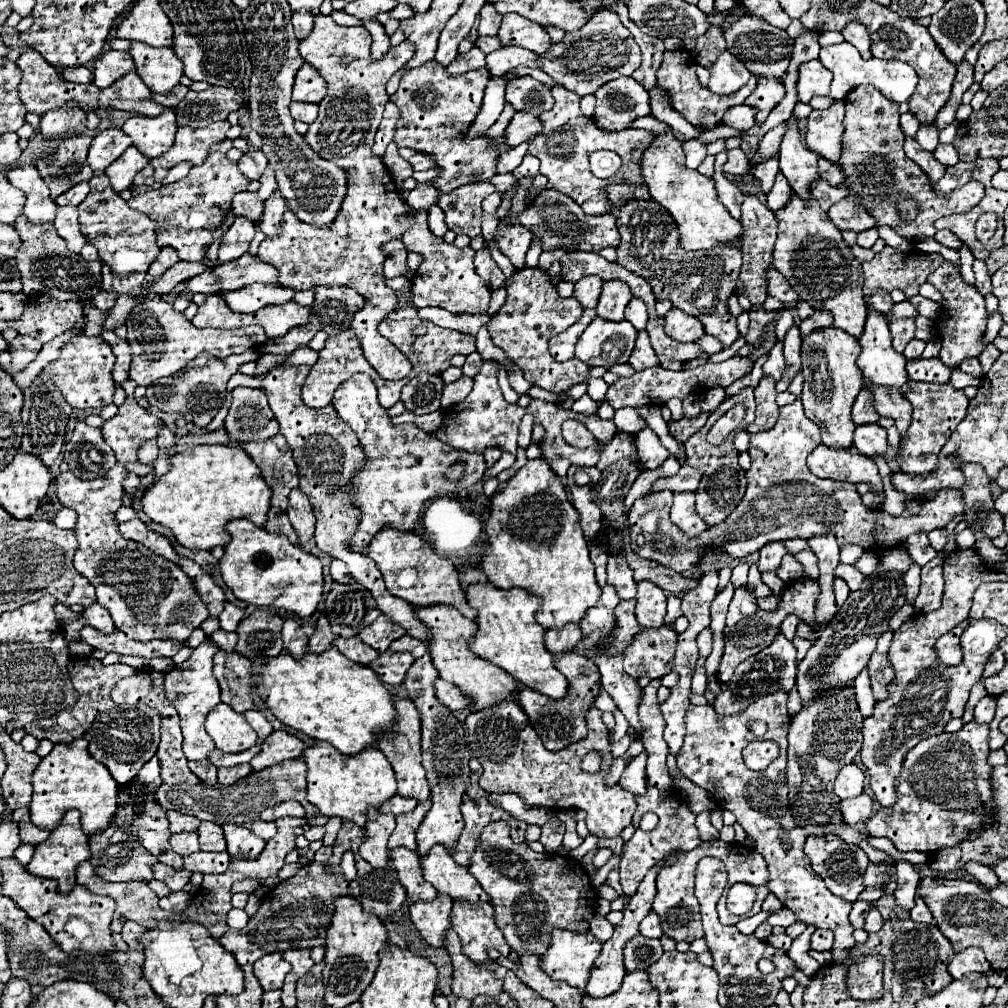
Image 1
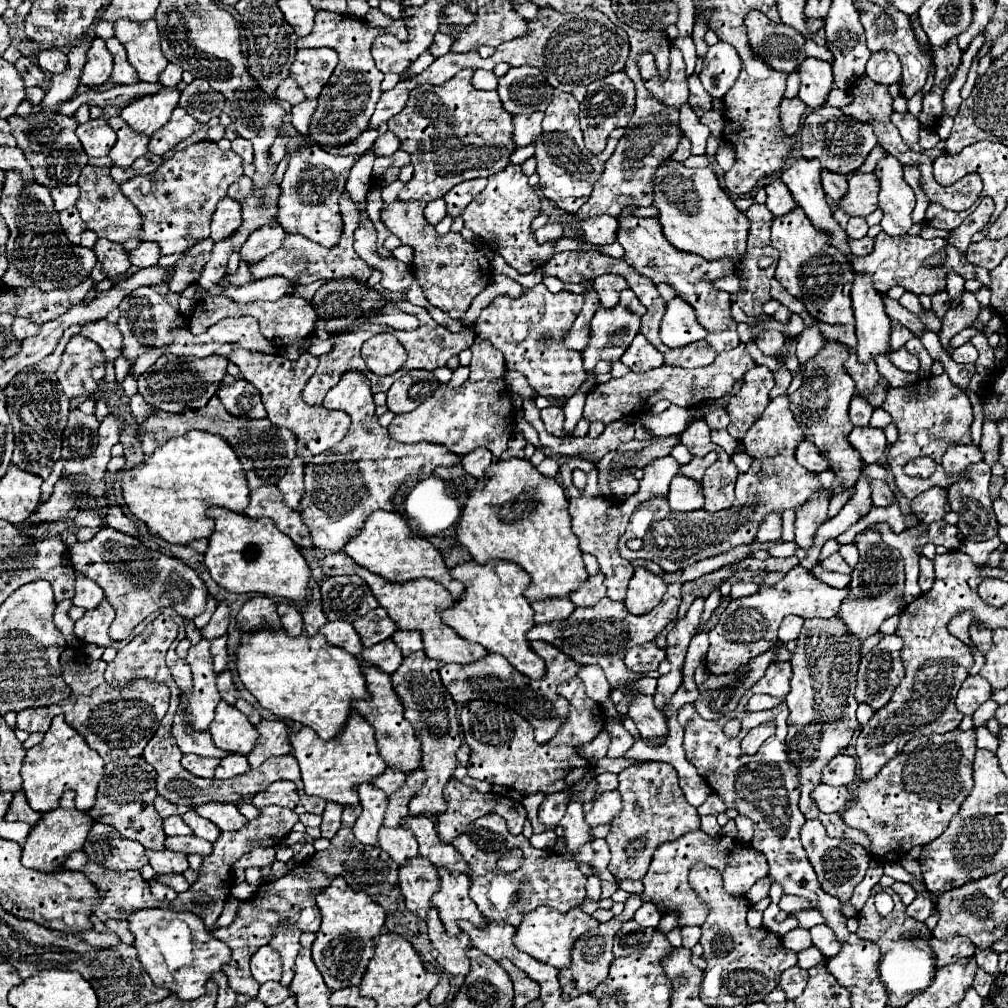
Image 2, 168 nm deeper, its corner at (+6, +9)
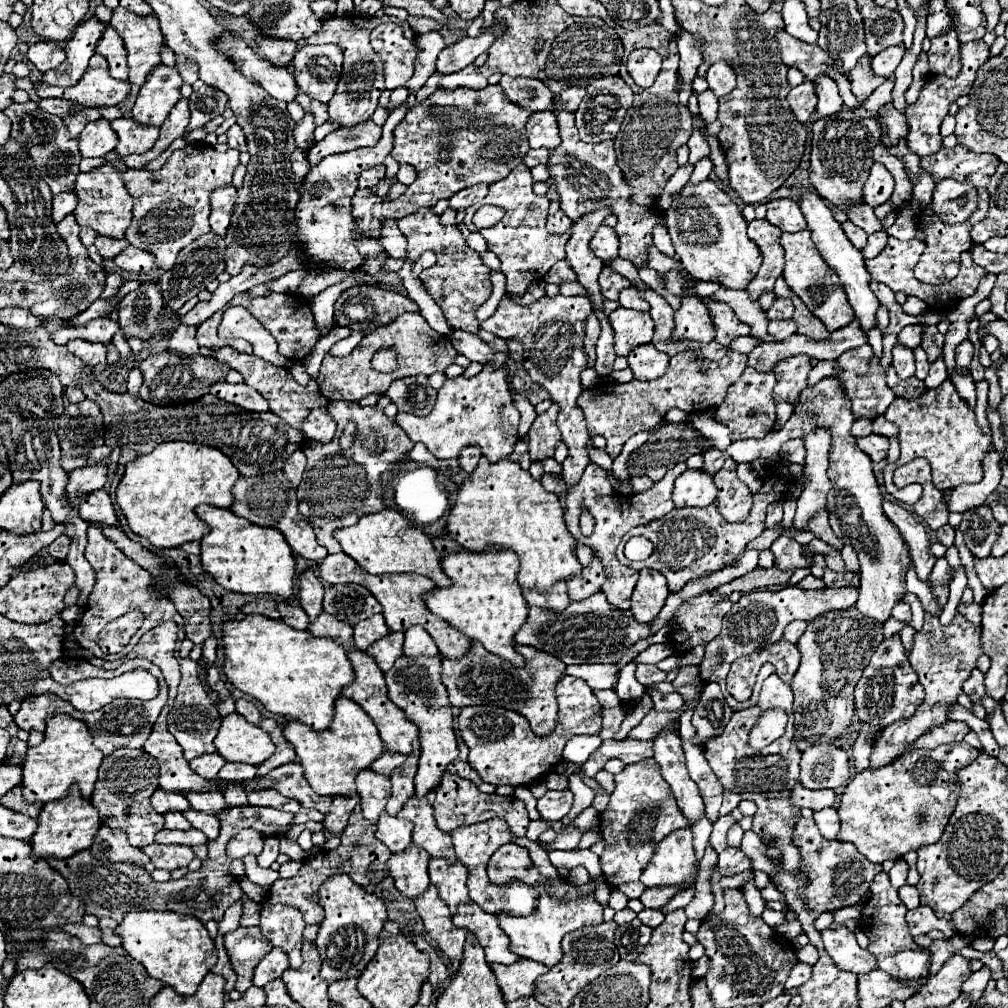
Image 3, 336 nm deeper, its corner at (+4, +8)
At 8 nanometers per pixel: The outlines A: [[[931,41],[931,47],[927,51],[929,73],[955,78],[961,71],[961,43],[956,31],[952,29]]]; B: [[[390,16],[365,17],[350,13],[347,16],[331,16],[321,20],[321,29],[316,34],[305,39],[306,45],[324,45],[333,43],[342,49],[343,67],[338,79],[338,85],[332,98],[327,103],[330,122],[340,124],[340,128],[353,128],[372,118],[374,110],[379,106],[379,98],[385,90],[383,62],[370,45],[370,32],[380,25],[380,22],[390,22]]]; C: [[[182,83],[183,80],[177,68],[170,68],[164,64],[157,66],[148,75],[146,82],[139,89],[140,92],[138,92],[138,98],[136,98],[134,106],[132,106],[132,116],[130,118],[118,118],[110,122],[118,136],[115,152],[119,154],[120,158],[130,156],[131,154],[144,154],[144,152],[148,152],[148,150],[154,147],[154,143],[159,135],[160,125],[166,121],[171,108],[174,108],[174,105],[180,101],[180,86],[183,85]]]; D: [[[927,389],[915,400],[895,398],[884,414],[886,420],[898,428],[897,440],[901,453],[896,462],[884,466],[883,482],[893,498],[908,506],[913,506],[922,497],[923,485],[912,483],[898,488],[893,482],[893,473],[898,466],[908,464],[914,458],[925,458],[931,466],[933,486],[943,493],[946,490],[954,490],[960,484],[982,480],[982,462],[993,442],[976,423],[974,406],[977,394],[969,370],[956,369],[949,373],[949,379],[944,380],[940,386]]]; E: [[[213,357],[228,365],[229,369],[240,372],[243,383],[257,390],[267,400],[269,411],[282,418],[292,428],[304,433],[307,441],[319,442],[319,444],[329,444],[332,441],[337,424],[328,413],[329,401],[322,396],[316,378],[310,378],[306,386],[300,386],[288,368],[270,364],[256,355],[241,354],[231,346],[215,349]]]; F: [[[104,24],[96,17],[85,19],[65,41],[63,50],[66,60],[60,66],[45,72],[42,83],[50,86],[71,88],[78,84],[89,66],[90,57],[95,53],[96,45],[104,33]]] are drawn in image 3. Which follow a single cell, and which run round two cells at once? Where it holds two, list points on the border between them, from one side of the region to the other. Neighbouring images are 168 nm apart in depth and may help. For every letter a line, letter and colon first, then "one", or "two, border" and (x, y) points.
A: one
B: one
C: two, border (130, 118), (142, 125), (156, 125), (159, 127)
D: two, border (949, 378), (957, 393), (973, 409)
E: one
F: one

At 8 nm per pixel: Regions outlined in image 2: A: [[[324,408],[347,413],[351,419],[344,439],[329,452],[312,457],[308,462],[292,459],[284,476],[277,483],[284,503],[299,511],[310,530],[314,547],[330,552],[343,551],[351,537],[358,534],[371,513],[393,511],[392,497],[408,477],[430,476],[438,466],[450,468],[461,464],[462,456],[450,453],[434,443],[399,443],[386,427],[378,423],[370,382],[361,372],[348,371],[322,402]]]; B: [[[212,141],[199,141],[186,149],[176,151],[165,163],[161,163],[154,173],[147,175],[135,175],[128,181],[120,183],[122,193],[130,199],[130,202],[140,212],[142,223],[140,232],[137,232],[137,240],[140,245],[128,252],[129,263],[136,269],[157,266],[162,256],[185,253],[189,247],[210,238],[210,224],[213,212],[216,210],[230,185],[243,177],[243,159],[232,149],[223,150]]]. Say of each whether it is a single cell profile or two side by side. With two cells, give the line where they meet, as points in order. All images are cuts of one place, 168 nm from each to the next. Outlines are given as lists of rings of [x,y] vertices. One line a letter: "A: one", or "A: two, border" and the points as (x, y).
A: two, border (305, 462), (303, 465), (304, 485), (303, 492), (299, 498), (299, 510)
B: two, border (140, 242), (153, 241), (161, 254)

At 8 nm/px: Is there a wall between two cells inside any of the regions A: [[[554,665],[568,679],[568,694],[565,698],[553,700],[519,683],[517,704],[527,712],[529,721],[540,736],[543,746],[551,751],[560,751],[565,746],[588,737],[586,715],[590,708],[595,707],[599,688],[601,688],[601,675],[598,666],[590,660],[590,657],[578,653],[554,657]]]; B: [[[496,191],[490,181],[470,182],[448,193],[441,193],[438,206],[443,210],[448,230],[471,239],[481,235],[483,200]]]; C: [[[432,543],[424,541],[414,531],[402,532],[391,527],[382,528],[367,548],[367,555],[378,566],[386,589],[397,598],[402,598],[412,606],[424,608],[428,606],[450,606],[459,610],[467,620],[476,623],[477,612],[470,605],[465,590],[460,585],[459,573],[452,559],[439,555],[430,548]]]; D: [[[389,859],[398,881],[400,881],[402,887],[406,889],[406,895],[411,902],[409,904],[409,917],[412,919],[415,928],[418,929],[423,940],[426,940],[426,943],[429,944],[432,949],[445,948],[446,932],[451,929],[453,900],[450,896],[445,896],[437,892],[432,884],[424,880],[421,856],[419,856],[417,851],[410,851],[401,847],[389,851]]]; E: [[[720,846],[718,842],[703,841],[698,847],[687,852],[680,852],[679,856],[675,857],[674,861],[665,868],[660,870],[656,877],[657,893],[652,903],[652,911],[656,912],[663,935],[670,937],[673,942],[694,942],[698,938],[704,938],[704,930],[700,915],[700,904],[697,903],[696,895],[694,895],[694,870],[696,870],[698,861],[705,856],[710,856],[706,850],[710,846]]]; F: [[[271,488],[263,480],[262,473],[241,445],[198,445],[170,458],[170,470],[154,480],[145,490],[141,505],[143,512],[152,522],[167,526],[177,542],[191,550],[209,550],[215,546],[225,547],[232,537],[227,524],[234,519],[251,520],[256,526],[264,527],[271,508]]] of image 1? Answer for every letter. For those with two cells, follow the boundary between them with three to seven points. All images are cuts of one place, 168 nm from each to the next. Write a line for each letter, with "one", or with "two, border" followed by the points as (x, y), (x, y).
A: one
B: one
C: one
D: two, border (438, 892), (429, 901), (420, 900), (411, 903)
E: one
F: one

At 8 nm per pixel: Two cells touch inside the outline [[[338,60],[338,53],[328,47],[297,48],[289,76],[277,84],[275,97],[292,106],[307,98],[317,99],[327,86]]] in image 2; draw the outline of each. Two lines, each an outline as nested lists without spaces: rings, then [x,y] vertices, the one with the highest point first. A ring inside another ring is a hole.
[[[328,47],[297,48],[289,77],[296,80],[306,98],[317,99],[323,87],[327,86],[338,60],[338,53]]]
[[[289,76],[287,79],[281,80],[280,84],[277,84],[275,97],[292,106],[298,105],[298,103],[307,99],[304,90],[296,83],[295,79],[291,79]]]

